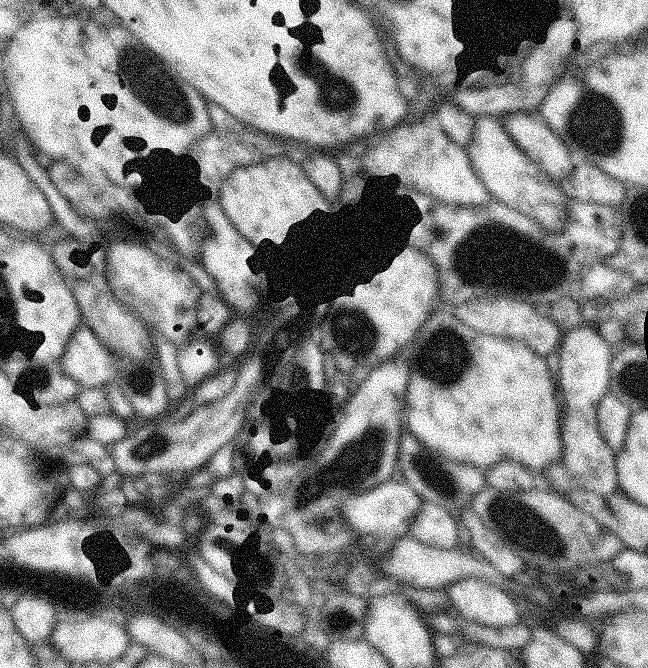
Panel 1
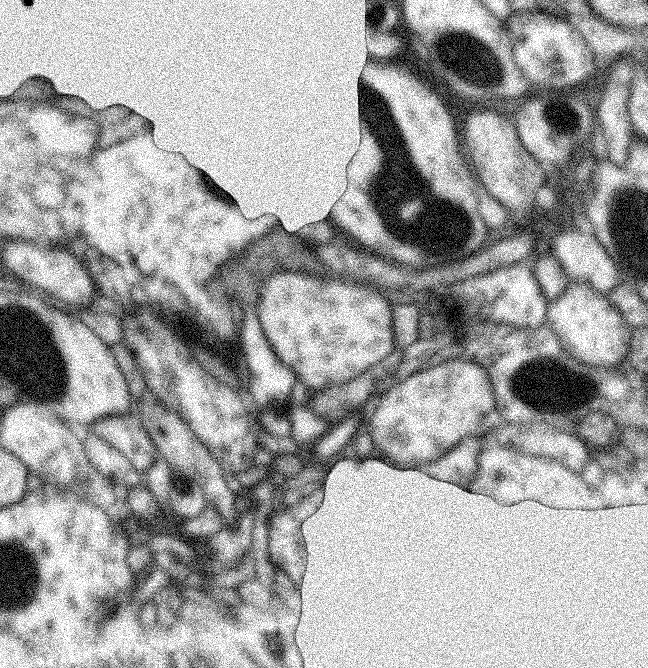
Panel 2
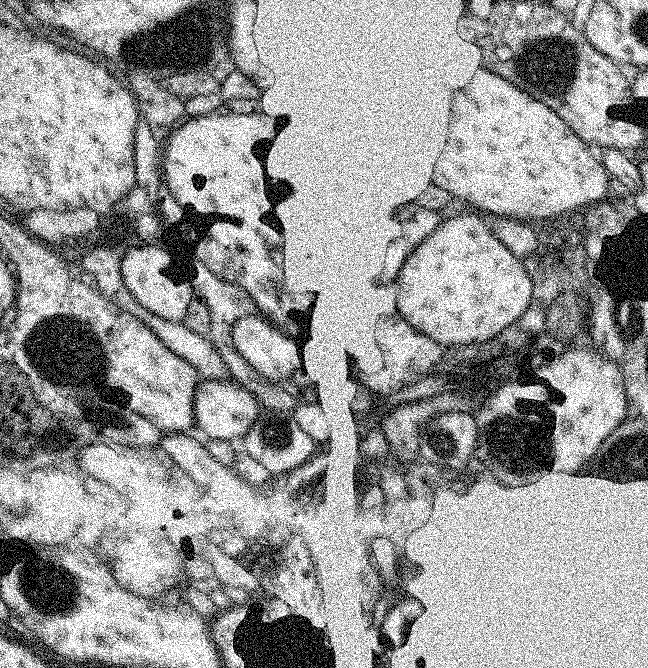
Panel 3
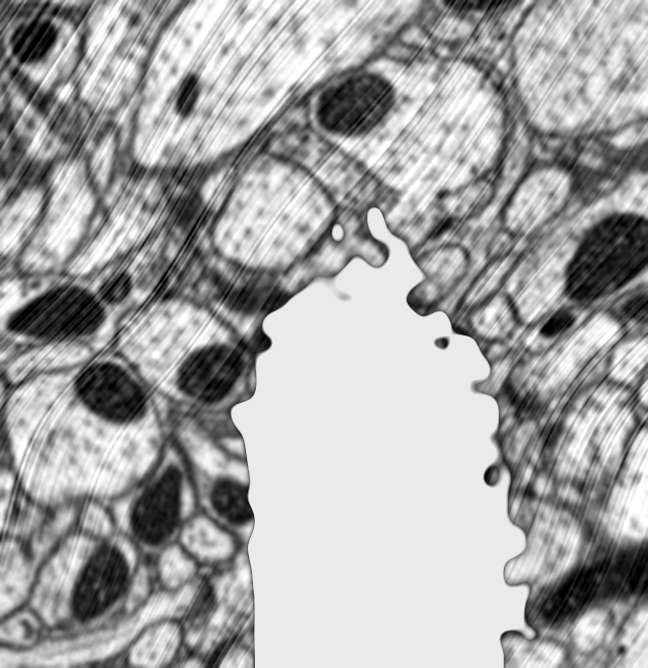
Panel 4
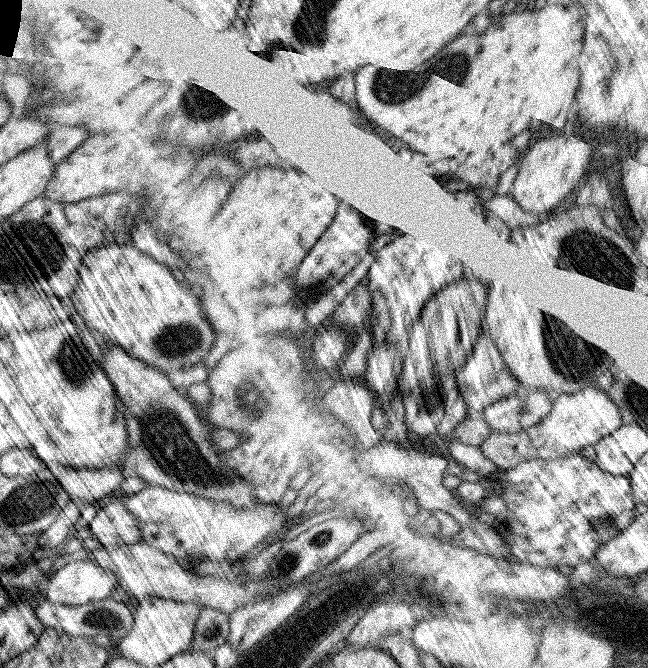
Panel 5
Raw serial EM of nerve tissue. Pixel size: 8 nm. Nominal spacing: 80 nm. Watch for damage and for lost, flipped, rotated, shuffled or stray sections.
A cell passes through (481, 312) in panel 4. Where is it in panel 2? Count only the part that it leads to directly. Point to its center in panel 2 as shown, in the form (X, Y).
(132, 438)

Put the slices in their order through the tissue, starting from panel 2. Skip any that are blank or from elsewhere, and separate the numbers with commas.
2, 5, 1, 4, 3

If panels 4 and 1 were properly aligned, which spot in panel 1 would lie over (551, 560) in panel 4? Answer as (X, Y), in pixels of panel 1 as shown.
(66, 558)

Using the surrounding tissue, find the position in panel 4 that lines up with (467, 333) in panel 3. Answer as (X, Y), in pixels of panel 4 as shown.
(262, 258)

